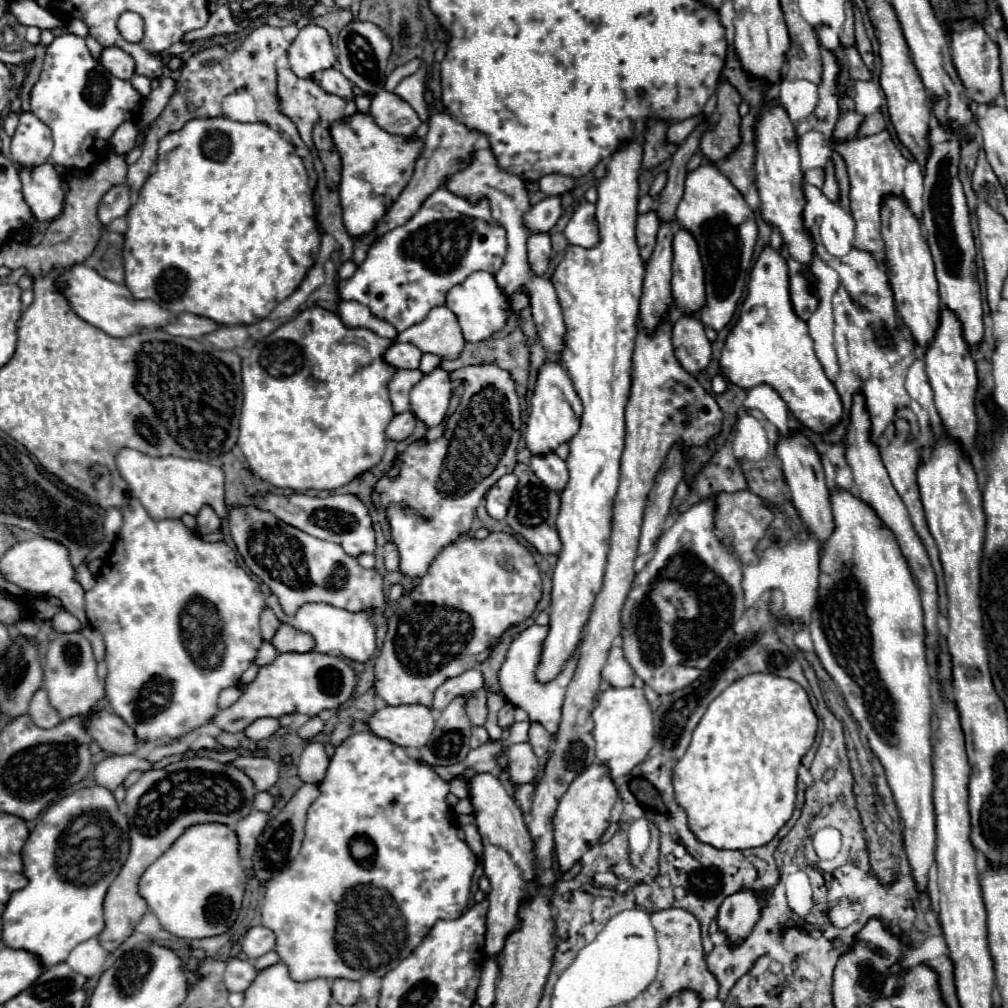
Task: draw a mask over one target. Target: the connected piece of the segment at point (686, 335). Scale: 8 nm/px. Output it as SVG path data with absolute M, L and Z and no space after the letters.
M690 316L678 318L672 326L672 344L674 354L686 372L698 374L708 368L712 358L712 344L708 342L700 320Z

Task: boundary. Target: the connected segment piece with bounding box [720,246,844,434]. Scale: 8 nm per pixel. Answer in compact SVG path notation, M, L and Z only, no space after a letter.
M770 246L762 250L760 258L752 266L748 296L742 302L736 326L726 338L720 366L724 378L744 390L750 390L762 382L772 386L786 402L794 418L816 434L824 434L844 416L838 392L826 378L824 368L816 358L814 340L808 334L808 324L800 320L792 310L786 260Z

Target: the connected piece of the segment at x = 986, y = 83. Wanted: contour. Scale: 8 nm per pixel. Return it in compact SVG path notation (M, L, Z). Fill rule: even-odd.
M962 20L952 26L952 58L958 76L966 88L966 98L976 104L994 104L1002 94L1002 72L1000 72L1000 52L998 46L984 32L982 24L972 20Z

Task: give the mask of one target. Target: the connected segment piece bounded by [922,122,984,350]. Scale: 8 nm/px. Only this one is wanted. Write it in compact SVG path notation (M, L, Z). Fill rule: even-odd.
M932 122L930 126L930 158L926 164L924 176L924 228L928 232L928 246L936 266L936 280L940 290L940 300L946 308L954 308L958 312L958 320L962 320L962 336L970 344L970 350L978 350L984 338L984 322L982 322L982 298L980 286L976 280L976 246L970 230L968 206L962 192L962 184L956 176L958 172L958 148L960 140L956 134L946 130L944 126Z

